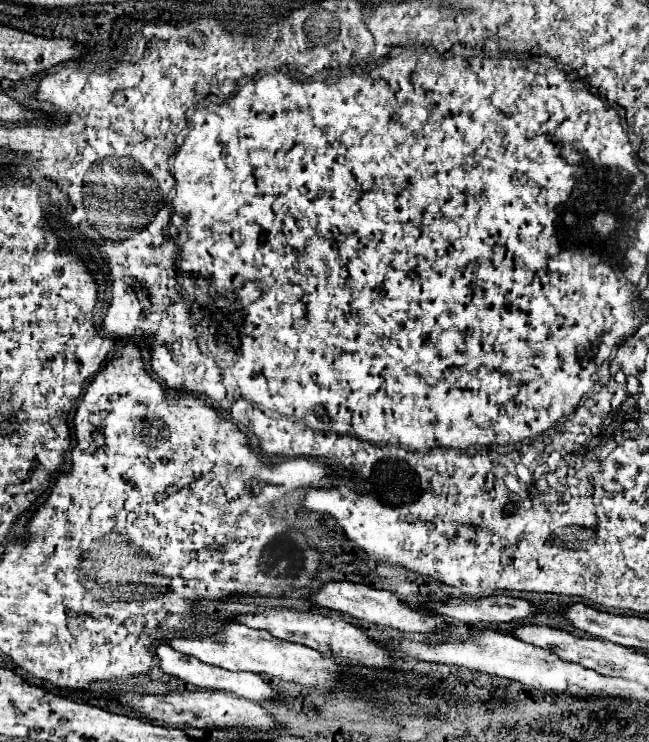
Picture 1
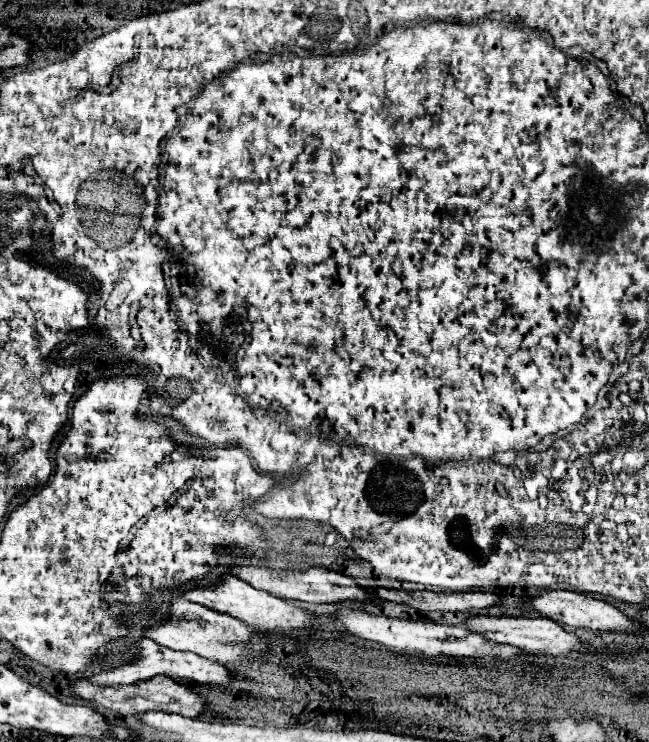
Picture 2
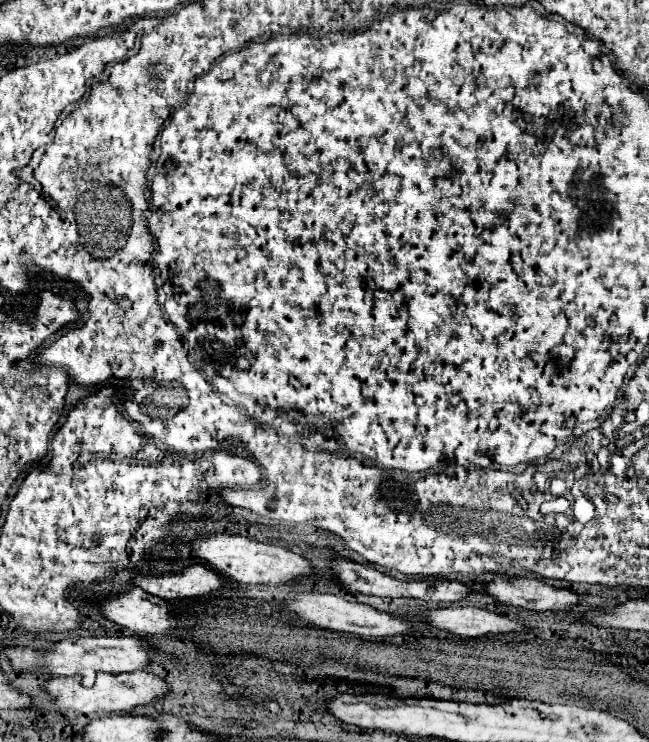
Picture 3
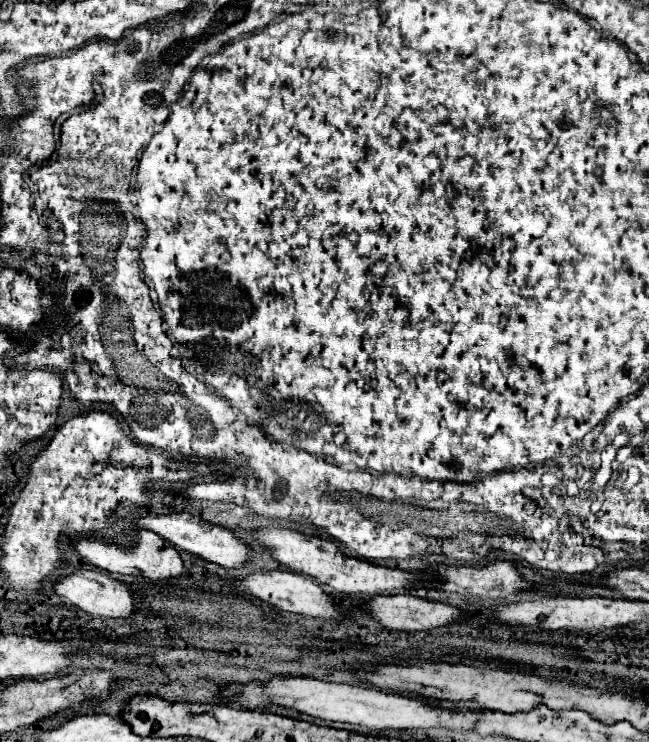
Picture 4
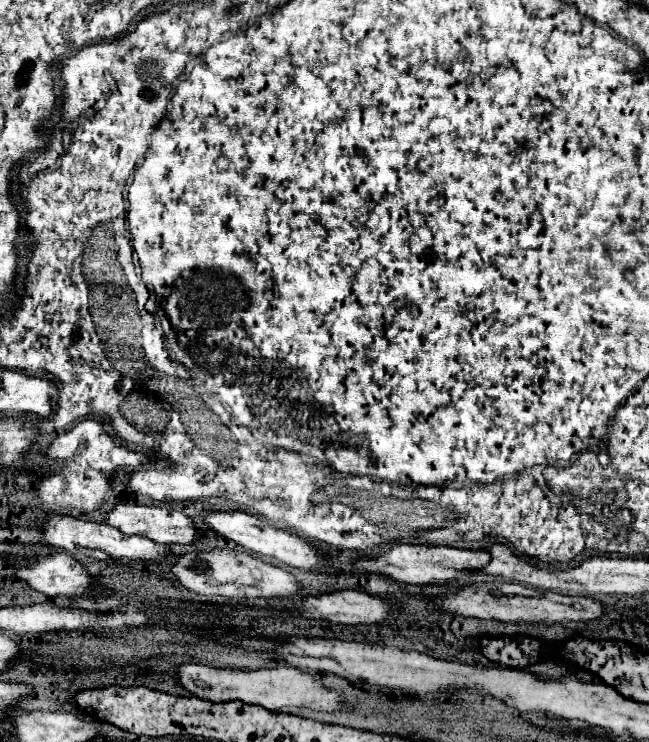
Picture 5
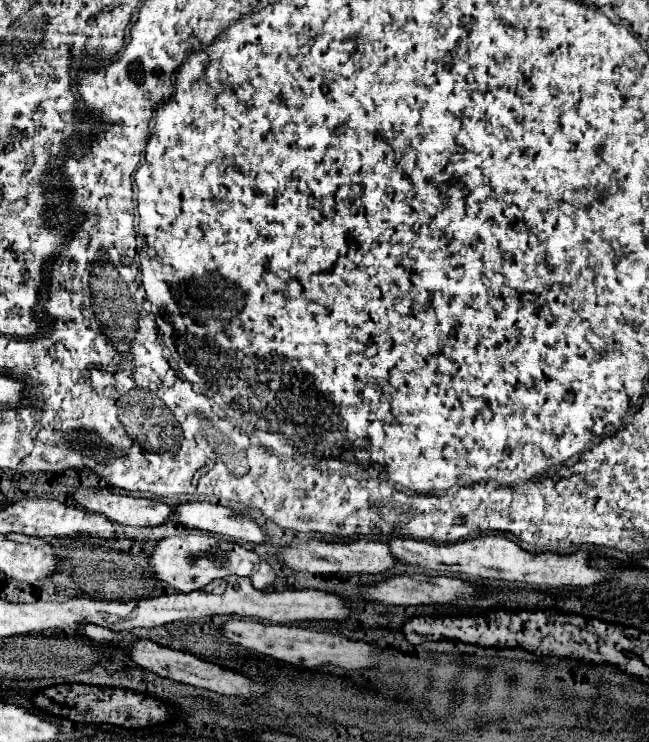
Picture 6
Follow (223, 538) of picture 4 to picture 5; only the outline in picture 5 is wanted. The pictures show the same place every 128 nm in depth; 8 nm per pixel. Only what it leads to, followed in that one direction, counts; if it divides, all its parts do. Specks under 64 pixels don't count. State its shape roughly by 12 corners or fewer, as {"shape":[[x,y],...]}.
{"shape":[[116,504],[106,524],[158,544],[198,538],[188,516],[170,508]]}

